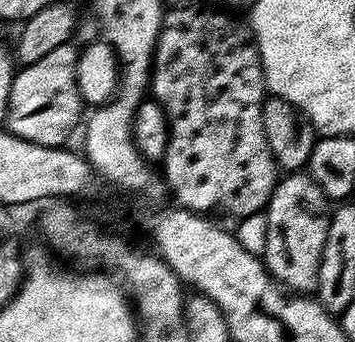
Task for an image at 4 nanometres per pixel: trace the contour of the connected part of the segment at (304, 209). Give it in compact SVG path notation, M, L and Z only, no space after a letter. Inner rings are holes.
M287 173L275 186L264 211L264 261L266 271L279 286L303 296L317 291L320 256L324 252L329 223L328 199L309 173Z

